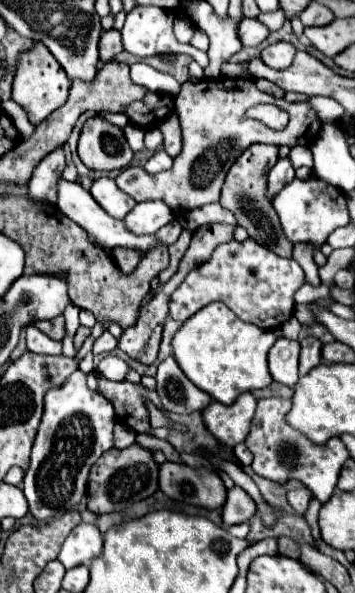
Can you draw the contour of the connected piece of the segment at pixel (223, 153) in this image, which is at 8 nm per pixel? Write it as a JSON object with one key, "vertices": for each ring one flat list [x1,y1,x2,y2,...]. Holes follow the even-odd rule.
{"vertices":[[243,71,237,77,217,77,217,79,203,79,199,83,183,83,181,93,175,97,175,111,183,131,183,149,173,159,173,167,169,171,161,171,149,175,143,167,127,167,115,179,117,187,131,195,135,201,147,199,161,199,165,201,175,213,185,213,207,203,219,201,223,179,235,163,235,159,259,139,267,139,269,145,313,145,319,131,321,121,317,111,309,103,289,103,285,99,275,99,257,89,255,77],[259,103,275,103,289,113,289,125,283,131,271,131,261,121,247,119,245,111]]}

